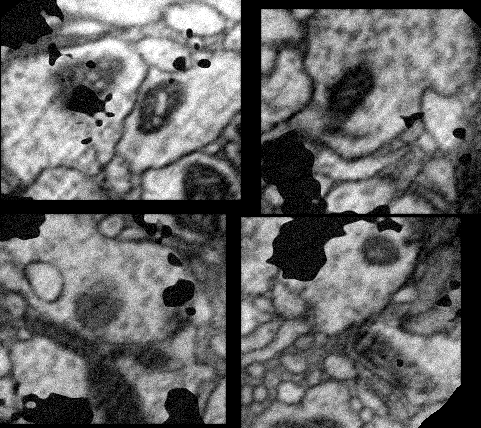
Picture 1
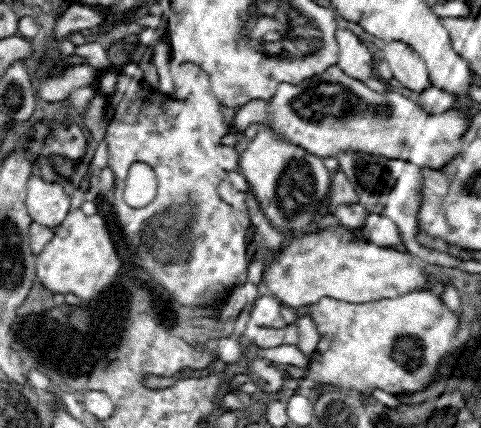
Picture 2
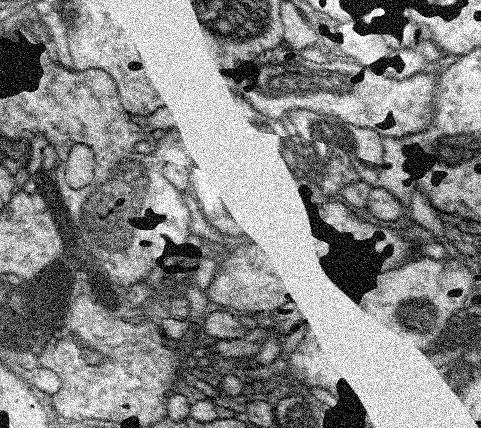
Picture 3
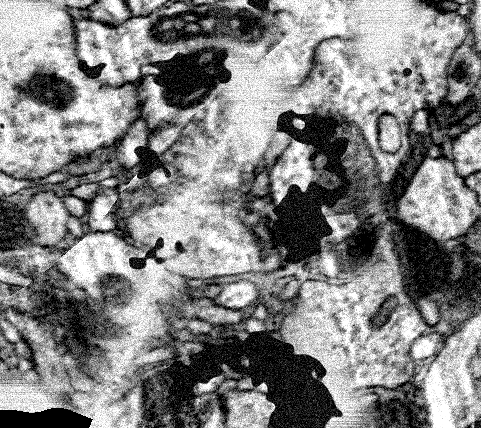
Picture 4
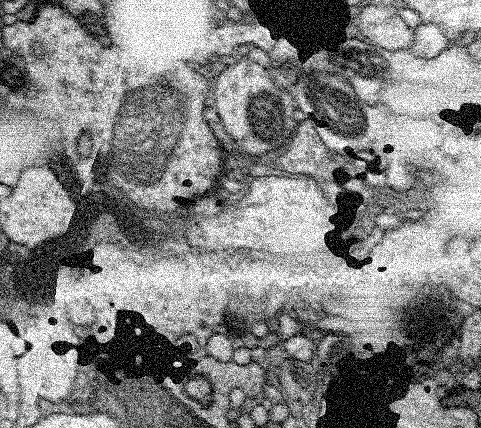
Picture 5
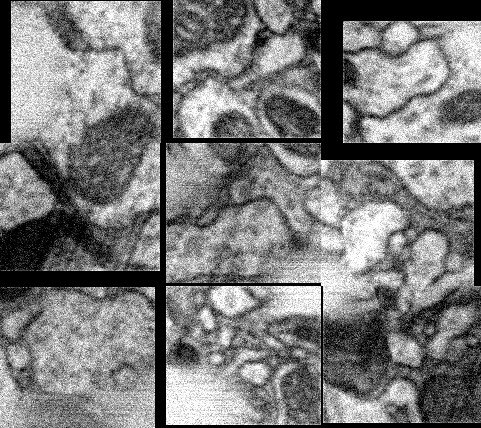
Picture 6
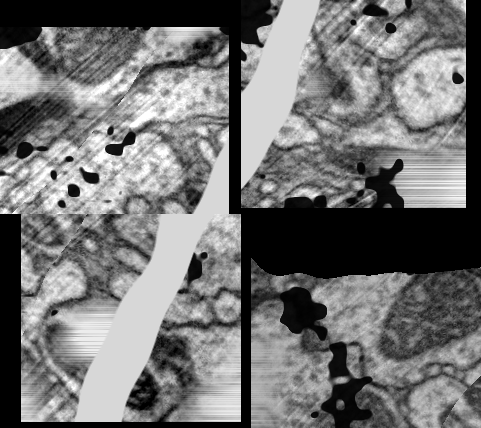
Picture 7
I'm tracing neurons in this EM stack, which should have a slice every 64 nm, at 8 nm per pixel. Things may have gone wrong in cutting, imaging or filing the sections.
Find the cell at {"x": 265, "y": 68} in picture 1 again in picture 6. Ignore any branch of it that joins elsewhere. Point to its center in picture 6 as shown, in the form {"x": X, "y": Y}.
{"x": 396, "y": 38}

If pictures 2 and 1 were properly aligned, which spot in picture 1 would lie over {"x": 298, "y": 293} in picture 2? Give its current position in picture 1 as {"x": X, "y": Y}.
{"x": 255, "y": 278}

